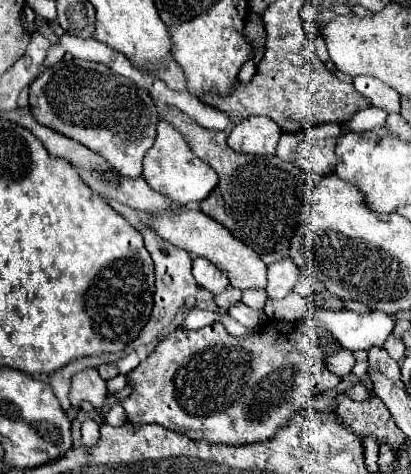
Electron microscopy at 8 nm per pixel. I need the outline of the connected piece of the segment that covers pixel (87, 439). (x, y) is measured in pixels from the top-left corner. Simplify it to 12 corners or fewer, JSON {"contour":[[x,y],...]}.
{"contour":[[85,420],[81,444],[91,448],[99,440],[99,424]]}

